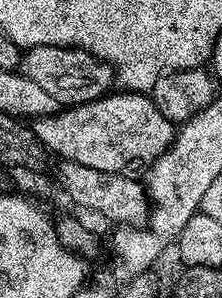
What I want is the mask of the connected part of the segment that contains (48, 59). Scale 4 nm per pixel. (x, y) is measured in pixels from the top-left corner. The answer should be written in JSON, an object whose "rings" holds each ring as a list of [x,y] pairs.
{"rings":[[[60,45],[31,47],[22,56],[20,70],[23,75],[36,81],[36,85],[41,85],[44,93],[48,93],[60,105],[96,101],[104,95],[111,94],[116,83],[114,68],[82,47]]]}

